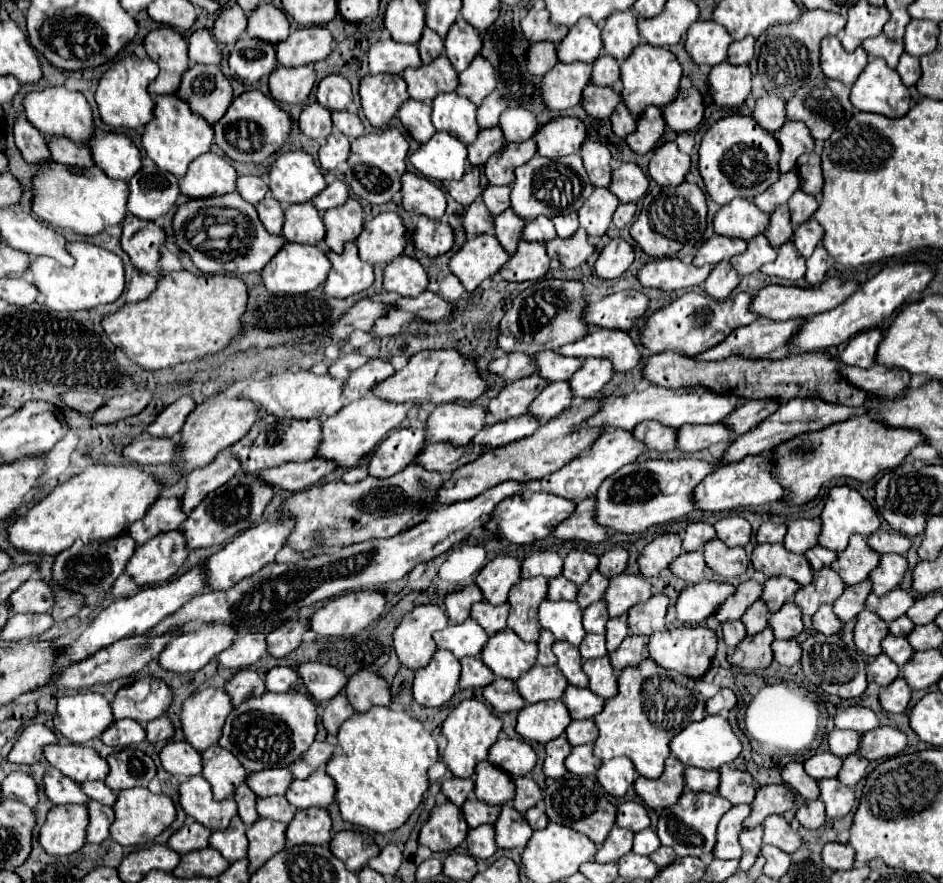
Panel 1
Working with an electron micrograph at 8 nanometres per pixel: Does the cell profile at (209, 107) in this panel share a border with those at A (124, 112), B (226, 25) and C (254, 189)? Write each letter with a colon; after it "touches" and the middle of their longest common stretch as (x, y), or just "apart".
A: apart
B: apart
C: apart

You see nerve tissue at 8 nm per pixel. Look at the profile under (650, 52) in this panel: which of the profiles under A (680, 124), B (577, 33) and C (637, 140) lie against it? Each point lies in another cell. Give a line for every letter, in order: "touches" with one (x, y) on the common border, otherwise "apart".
A: touches (673, 98)
B: apart
C: touches (646, 108)

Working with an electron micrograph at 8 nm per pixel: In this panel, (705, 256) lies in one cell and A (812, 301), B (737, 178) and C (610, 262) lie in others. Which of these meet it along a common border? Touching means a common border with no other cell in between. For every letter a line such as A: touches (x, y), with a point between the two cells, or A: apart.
A: apart
B: apart
C: apart

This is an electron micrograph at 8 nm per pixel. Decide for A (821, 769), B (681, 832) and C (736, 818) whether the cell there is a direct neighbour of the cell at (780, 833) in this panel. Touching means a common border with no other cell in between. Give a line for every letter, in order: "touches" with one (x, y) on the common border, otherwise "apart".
A: apart
B: apart
C: apart

